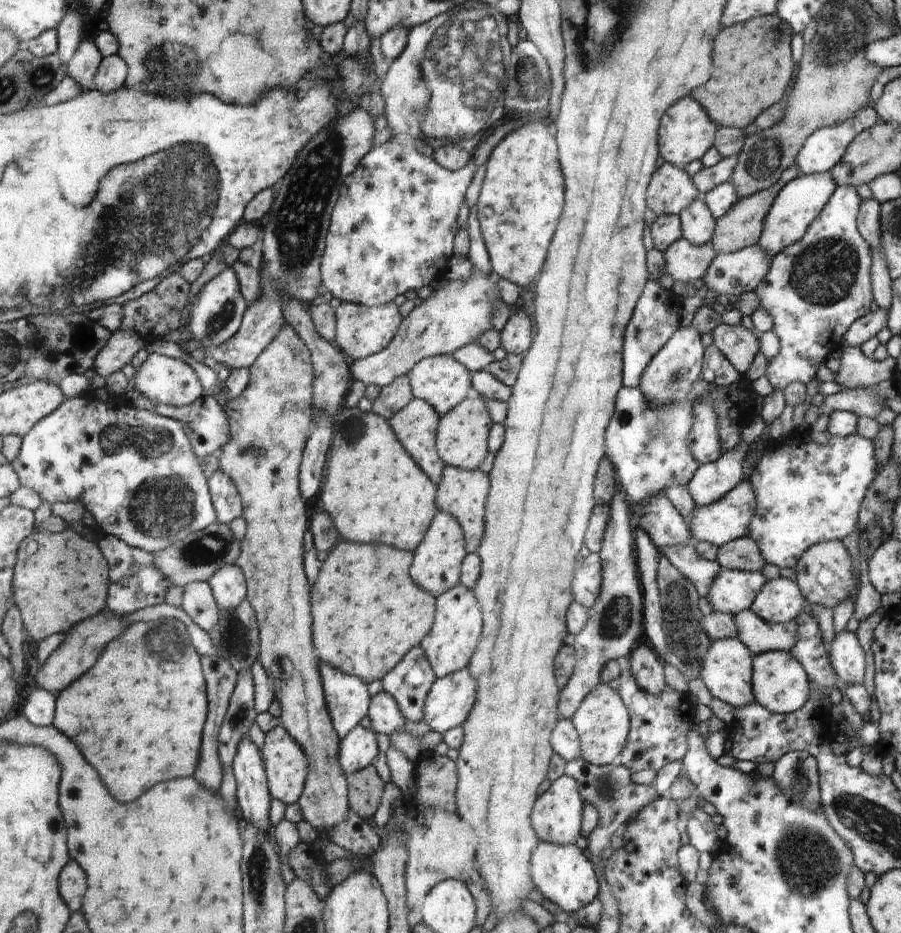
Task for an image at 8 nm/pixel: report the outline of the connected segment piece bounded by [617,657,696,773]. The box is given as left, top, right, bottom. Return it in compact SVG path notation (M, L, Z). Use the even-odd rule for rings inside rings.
M620 657L617 661L619 666L618 694L630 712L630 734L628 734L628 740L618 764L628 768L632 773L646 770L646 768L658 772L674 760L684 760L689 750L689 730L693 728L696 721L694 718L696 709L689 701L690 694L676 692L668 685L658 696L644 692L642 687L638 686L633 671L630 670L629 657Z

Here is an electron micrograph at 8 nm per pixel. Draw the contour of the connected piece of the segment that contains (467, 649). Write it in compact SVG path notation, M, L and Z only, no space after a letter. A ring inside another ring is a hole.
M458 584L448 592L436 596L436 620L419 645L428 655L437 678L457 673L468 666L476 650L480 630L482 630L482 616L480 608L476 606L473 589Z

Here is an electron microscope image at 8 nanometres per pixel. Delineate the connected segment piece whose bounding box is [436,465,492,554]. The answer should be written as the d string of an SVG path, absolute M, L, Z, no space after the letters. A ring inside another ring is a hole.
M446 465L437 486L439 488L436 495L438 510L448 512L457 518L464 534L466 552L476 553L484 536L484 512L486 512L484 504L488 504L488 488L492 486L492 483L488 482L488 476L480 472L480 469L466 470Z

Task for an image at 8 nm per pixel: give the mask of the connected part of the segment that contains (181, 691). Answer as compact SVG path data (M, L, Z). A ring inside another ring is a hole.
M138 621L130 624L120 638L110 642L101 660L89 673L59 695L55 725L81 747L121 803L137 801L158 782L173 781L182 776L194 777L197 773L210 716L209 682L202 658L192 644L186 622ZM86 734L94 734L94 742L90 742Z

